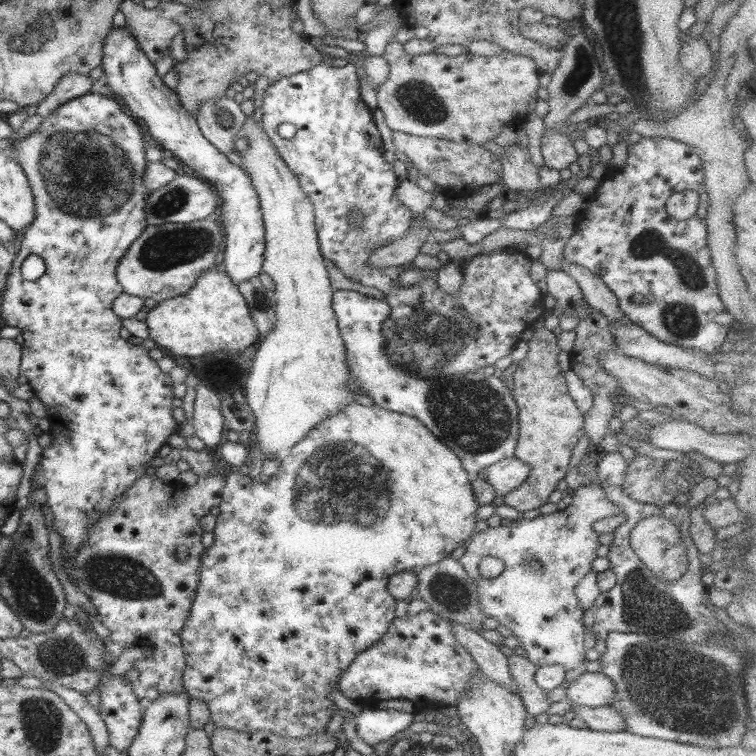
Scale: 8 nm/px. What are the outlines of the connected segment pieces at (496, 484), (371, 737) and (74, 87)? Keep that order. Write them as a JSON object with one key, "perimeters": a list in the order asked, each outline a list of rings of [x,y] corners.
{"perimeters":[[[[515,456],[503,458],[483,470],[486,480],[496,489],[497,494],[505,495],[515,491],[530,474],[531,466]]],[[[364,709],[356,717],[356,732],[363,742],[376,746],[403,733],[413,720],[413,713],[401,710]]],[[[76,72],[65,74],[58,81],[54,90],[40,103],[37,114],[46,118],[54,114],[54,111],[58,110],[62,104],[66,105],[69,100],[90,93],[92,81],[89,75]]]]}

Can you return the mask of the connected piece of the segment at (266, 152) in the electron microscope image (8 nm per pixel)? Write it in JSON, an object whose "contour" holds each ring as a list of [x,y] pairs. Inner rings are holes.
{"contour":[[[247,110],[247,120],[244,122],[244,136],[243,138],[248,141],[248,150],[241,152],[242,168],[244,173],[252,180],[252,185],[258,194],[260,201],[260,208],[263,216],[263,225],[265,228],[265,254],[263,263],[263,273],[270,275],[275,282],[274,292],[277,296],[277,309],[276,309],[276,324],[273,327],[273,331],[260,341],[260,347],[257,350],[256,357],[252,364],[252,370],[250,376],[248,376],[248,382],[245,386],[245,396],[248,406],[252,409],[255,416],[255,430],[253,430],[253,441],[257,441],[257,445],[260,446],[260,452],[264,458],[269,458],[269,454],[276,454],[280,450],[291,449],[295,444],[298,444],[317,424],[320,424],[324,419],[340,412],[346,405],[354,403],[354,392],[347,386],[350,386],[351,372],[347,363],[346,349],[344,346],[345,341],[341,337],[338,321],[333,309],[333,292],[330,278],[328,277],[327,262],[320,251],[320,245],[315,225],[315,210],[312,201],[301,189],[300,182],[296,174],[292,174],[290,167],[284,162],[276,146],[270,142],[266,132],[262,130],[262,124],[256,122],[251,117],[251,111]]]}

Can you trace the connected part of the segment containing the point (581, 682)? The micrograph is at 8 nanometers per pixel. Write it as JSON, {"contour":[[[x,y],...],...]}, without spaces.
{"contour":[[[586,671],[571,683],[568,687],[567,697],[572,703],[580,706],[596,708],[600,706],[613,706],[617,701],[616,685],[612,679],[604,674]]]}

